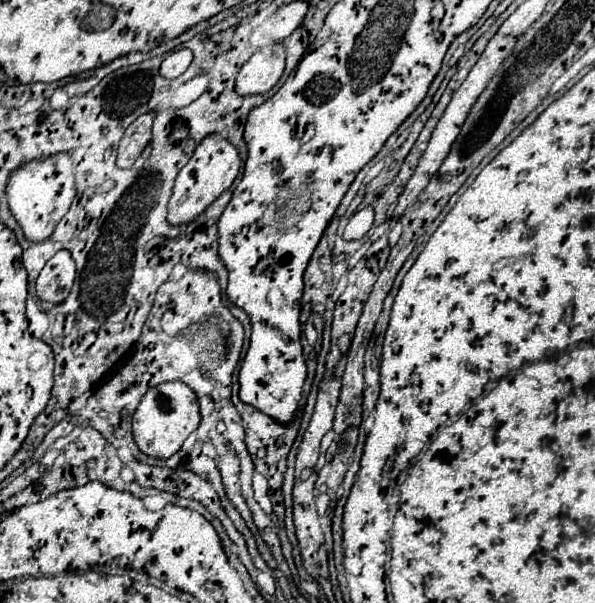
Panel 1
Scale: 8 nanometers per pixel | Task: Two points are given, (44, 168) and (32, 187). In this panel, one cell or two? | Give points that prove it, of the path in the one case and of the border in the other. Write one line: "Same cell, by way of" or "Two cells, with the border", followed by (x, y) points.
Same cell, by way of (38, 178)

